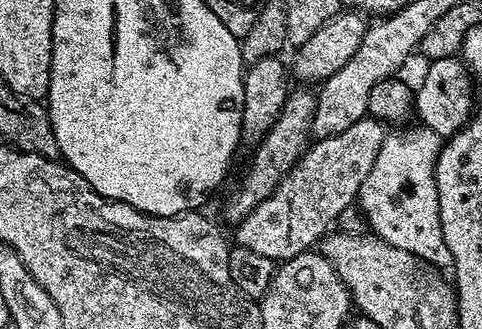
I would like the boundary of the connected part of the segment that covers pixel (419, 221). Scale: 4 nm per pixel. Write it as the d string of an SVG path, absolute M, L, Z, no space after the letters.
M423 124L416 128L418 130L401 130L398 134L386 133L383 148L379 148L379 156L375 156L375 164L371 164L371 172L367 172L367 180L363 180L363 188L357 194L356 205L368 229L377 237L387 240L387 244L395 248L403 248L403 252L411 252L422 263L445 272L452 267L453 261L443 240L443 228L439 224L439 196L433 179L433 169L443 140Z

